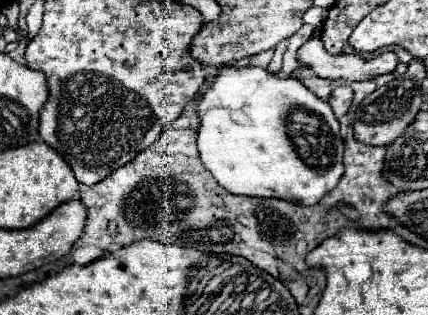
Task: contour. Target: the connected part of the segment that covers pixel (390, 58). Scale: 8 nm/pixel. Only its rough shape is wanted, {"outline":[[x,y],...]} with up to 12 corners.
{"outline":[[320,39],[298,49],[318,77],[368,81],[396,69],[394,53],[330,55]]}

